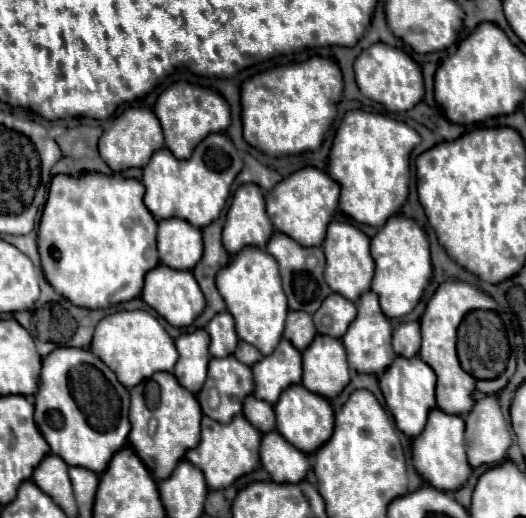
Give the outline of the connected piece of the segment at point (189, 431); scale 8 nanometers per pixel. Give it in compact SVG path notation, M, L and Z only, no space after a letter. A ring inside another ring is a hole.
M155 372L149 380L131 390L129 444L137 452L137 456L141 456L141 462L151 470L151 476L155 480L169 478L177 462L183 460L185 452L199 444L201 416L203 412L197 398L191 392L185 392L185 388L181 388L181 384L177 384L175 376L169 372ZM151 418L155 418L159 424L157 432L153 436L147 436L147 422Z

